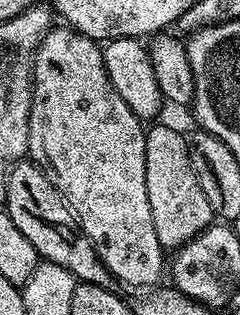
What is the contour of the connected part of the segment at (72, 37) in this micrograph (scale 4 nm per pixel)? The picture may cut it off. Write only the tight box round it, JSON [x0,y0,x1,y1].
[28,25,166,289]

